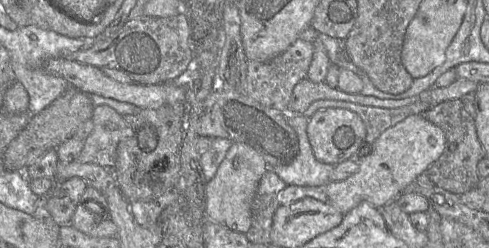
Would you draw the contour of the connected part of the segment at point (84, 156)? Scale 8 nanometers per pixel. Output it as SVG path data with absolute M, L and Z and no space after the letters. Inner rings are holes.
M94 107L91 120L94 128L84 140L82 151L76 161L97 164L113 169L118 144L131 135L131 129L124 118L112 107Z

